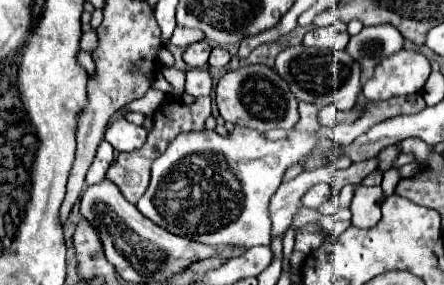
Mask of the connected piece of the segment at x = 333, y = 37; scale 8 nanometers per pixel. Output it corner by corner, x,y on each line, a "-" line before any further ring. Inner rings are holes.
333,26
311,28
303,38
305,46
327,48
327,50
345,50
347,42
349,42
349,34
347,32
337,32

